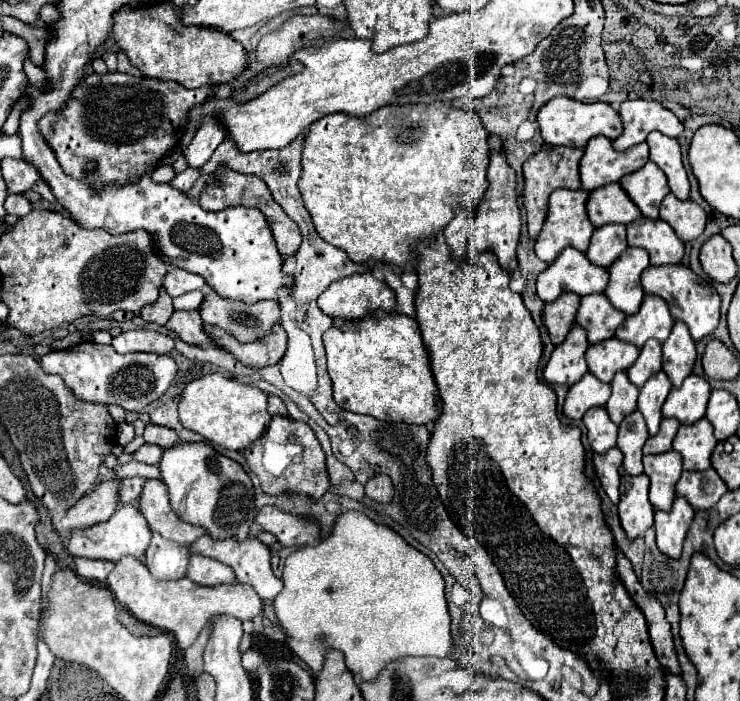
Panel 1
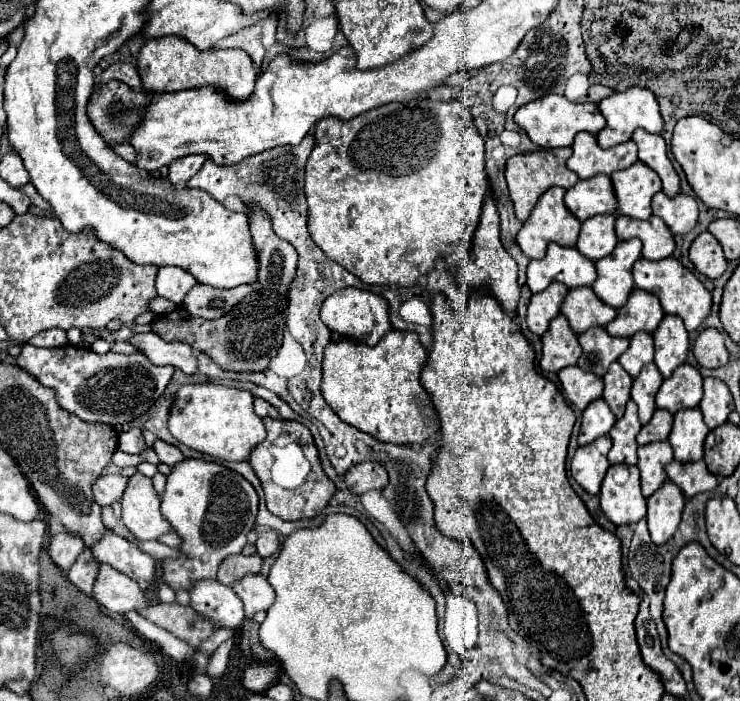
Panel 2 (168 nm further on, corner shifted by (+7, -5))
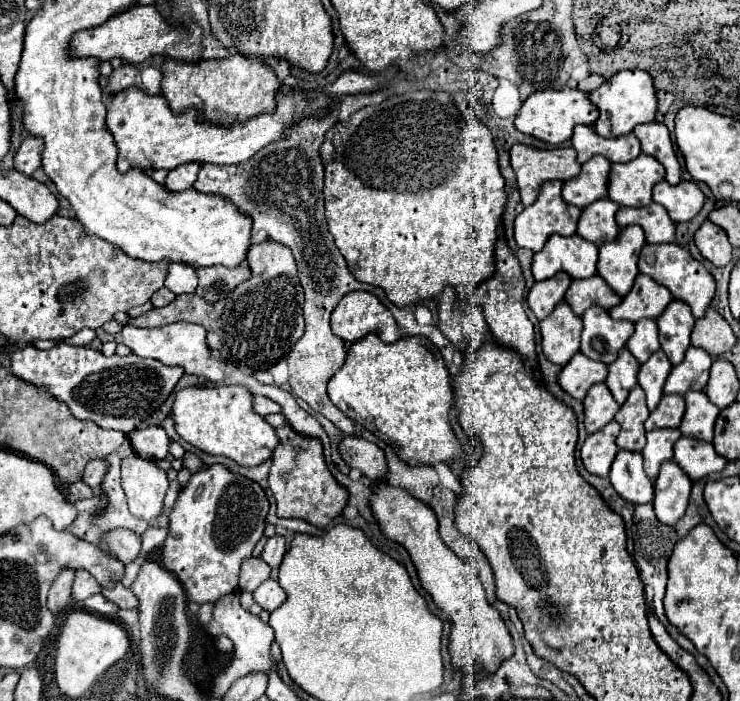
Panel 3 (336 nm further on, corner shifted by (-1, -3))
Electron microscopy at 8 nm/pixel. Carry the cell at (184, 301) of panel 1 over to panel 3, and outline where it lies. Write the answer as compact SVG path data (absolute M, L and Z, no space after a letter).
M161 287L161 289L151 297L151 303L153 303L153 307L165 307L165 305L169 305L173 299L175 299L175 295L173 295L167 287Z

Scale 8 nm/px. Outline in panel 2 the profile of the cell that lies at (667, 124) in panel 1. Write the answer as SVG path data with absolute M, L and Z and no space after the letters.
M631 87L631 89L623 89L623 91L615 91L611 93L609 97L601 99L597 103L599 111L603 113L607 125L605 129L601 129L601 133L597 133L597 143L599 147L603 149L609 149L613 145L619 145L619 143L625 143L631 139L631 133L635 129L645 129L649 133L661 133L663 131L663 119L659 115L659 105L657 105L657 99L655 95L645 89L645 87Z

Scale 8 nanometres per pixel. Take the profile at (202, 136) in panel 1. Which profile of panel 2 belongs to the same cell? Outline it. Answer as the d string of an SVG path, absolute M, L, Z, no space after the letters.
M191 155L191 157L181 157L177 161L173 161L169 165L169 175L167 179L171 181L171 185L185 185L185 181L189 181L205 163L203 155Z

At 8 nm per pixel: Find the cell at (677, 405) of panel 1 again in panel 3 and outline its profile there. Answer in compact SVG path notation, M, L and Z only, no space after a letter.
M689 347L683 363L671 369L663 387L665 395L685 395L687 391L703 391L709 381L711 357L697 347Z

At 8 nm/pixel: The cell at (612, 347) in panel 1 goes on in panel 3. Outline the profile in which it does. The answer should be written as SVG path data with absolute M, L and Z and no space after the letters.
M591 307L581 319L581 353L605 365L611 365L617 359L635 331L633 323L615 323L601 307Z

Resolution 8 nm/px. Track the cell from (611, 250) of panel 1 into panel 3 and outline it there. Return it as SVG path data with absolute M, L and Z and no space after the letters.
M599 199L599 201L591 203L581 213L577 235L595 245L615 241L621 231L615 221L617 211L619 211L619 205L613 203L611 199Z

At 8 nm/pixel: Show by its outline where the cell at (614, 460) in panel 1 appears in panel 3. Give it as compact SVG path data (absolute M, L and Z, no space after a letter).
M615 421L607 423L601 431L589 435L581 447L581 461L585 469L597 477L607 477L609 467L617 455L615 439L619 435L619 425Z

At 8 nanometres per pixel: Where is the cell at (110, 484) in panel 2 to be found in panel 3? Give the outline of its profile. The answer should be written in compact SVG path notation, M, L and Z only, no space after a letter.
M101 459L101 461L91 461L91 463L87 463L87 467L85 467L83 483L87 483L91 489L99 489L101 483L105 481L107 471L109 471L109 463L107 463L105 459Z

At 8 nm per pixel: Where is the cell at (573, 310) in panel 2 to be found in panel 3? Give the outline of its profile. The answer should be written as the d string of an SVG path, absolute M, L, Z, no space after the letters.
M593 275L589 279L573 281L567 289L565 301L571 305L575 315L583 315L593 305L599 305L609 311L611 307L621 303L621 297L615 295L599 275Z

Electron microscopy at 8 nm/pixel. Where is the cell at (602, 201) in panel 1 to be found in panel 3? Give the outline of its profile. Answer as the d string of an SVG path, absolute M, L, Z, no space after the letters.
M597 155L583 163L579 177L563 183L563 199L579 209L595 203L597 199L607 197L607 179L609 179L611 163Z

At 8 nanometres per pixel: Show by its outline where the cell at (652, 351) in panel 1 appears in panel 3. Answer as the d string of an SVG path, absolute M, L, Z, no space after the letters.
M643 319L643 323L637 323L633 337L627 341L627 349L631 351L631 355L639 363L645 363L655 351L659 351L659 347L657 323L653 319Z

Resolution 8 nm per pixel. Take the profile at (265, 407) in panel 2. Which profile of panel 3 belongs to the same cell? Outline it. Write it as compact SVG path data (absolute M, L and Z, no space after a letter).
M255 397L253 399L253 409L259 413L259 415L269 415L269 413L281 413L281 405L277 405L275 401L267 399L267 397Z

